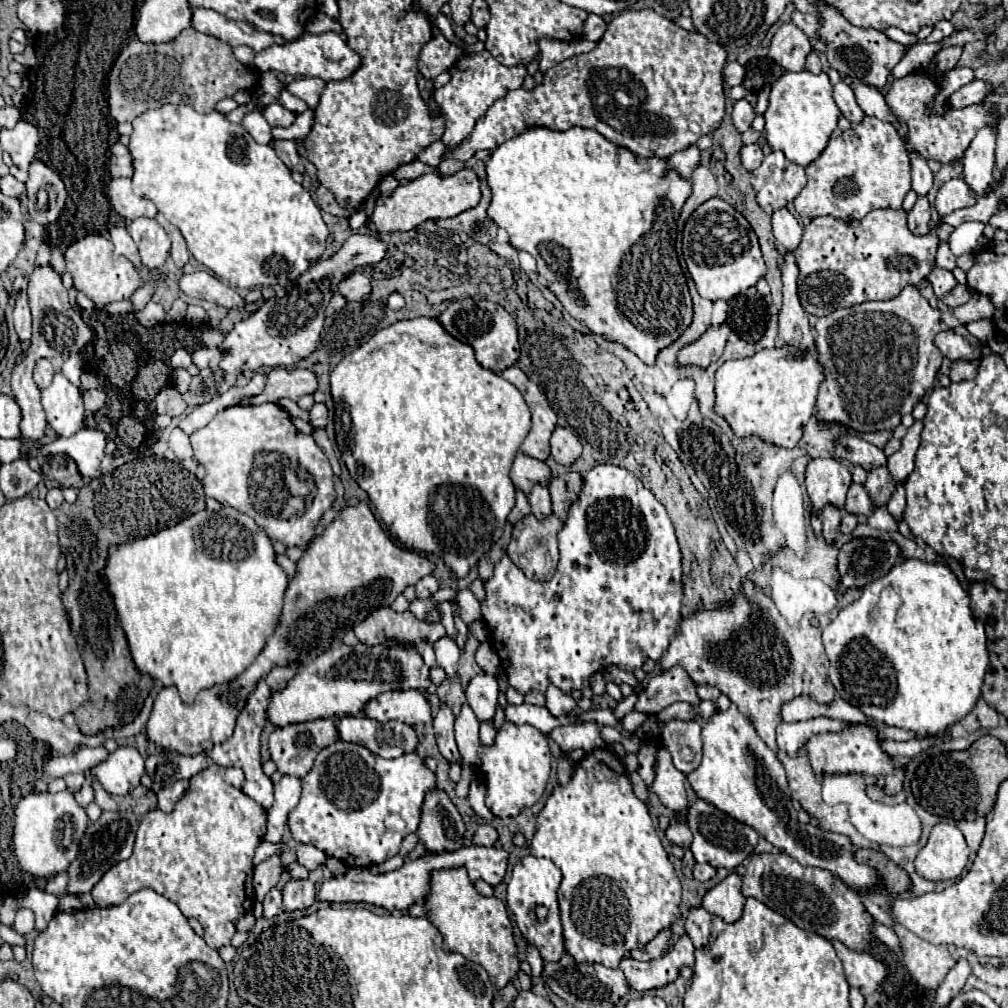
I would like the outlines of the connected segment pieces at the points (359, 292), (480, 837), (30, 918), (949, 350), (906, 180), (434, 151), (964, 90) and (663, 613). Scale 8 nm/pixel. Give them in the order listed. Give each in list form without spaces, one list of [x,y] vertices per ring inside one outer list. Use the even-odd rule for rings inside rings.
[[[359,271],[349,273],[349,277],[345,277],[345,281],[341,281],[341,285],[339,285],[339,293],[347,301],[361,301],[369,291],[371,291],[369,279]]]
[[[481,825],[473,837],[473,845],[491,847],[497,841],[497,831],[491,825]]]
[[[19,909],[13,927],[17,933],[29,933],[35,929],[35,913],[31,909]]]
[[[955,331],[939,333],[935,337],[935,345],[951,361],[979,361],[981,359],[981,345],[973,345],[971,341],[957,335]]]
[[[865,117],[855,129],[829,141],[823,153],[805,167],[807,185],[793,199],[801,217],[833,215],[835,219],[861,219],[873,209],[899,209],[911,189],[909,157],[891,123]]]
[[[435,141],[433,145],[425,147],[425,149],[417,155],[417,159],[419,159],[419,161],[423,161],[425,165],[437,167],[437,165],[439,165],[439,161],[441,161],[441,155],[443,155],[443,153],[445,153],[445,143],[443,143],[443,141]]]
[[[971,81],[971,83],[963,85],[959,91],[955,91],[951,95],[951,107],[953,109],[963,109],[963,107],[975,105],[975,103],[979,103],[985,97],[987,91],[989,91],[987,83],[983,83],[983,81]]]
[[[611,463],[593,467],[585,475],[583,491],[581,491],[579,499],[571,505],[569,517],[563,523],[563,529],[557,535],[557,539],[559,539],[561,559],[559,559],[557,571],[555,571],[555,575],[553,575],[551,581],[547,581],[547,583],[527,583],[527,579],[521,573],[521,569],[505,555],[495,565],[493,577],[485,583],[485,599],[481,601],[481,617],[483,617],[483,621],[489,627],[491,647],[497,651],[497,655],[501,659],[501,665],[503,665],[503,671],[505,671],[505,675],[509,679],[509,685],[513,689],[517,689],[521,695],[527,695],[529,691],[545,693],[549,685],[555,685],[563,693],[571,695],[573,689],[581,691],[583,687],[589,687],[591,675],[595,675],[599,671],[605,671],[605,669],[609,669],[613,665],[619,667],[619,669],[623,669],[623,671],[635,673],[635,669],[643,667],[645,659],[653,659],[653,661],[661,659],[661,655],[669,647],[669,643],[671,643],[671,639],[677,633],[677,627],[681,623],[681,607],[683,607],[683,583],[681,583],[681,575],[683,573],[681,573],[681,551],[679,551],[679,543],[677,543],[677,537],[675,537],[675,529],[671,525],[671,519],[669,519],[665,507],[653,497],[653,493],[649,489],[643,487],[641,479],[633,471],[627,471],[627,469],[623,469],[619,465],[611,465]]]

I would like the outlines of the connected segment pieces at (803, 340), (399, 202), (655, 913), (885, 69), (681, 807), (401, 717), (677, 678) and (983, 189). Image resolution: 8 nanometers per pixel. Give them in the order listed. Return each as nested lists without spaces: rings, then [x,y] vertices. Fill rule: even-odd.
[[[787,251],[781,267],[783,281],[783,309],[779,313],[779,337],[797,349],[807,349],[813,345],[811,329],[807,323],[807,313],[797,297],[797,259],[795,251]]]
[[[461,169],[459,173],[451,177],[441,177],[439,173],[429,173],[421,175],[415,181],[399,185],[391,195],[379,195],[375,201],[375,207],[369,215],[367,227],[369,231],[389,235],[397,231],[409,231],[421,225],[427,219],[447,219],[455,217],[471,207],[475,207],[481,199],[479,191],[479,179],[475,171],[471,169]]]
[[[601,747],[601,749],[595,749],[593,753],[587,753],[581,761],[577,761],[573,765],[573,771],[571,771],[571,779],[567,785],[561,785],[561,783],[555,783],[553,787],[553,793],[549,795],[549,799],[545,801],[545,807],[543,811],[537,815],[537,831],[533,835],[533,841],[531,841],[531,855],[533,857],[545,857],[545,859],[551,859],[563,873],[563,881],[561,881],[561,887],[559,887],[559,907],[561,907],[561,921],[563,921],[563,937],[565,937],[565,949],[575,957],[577,963],[601,963],[605,967],[611,967],[611,969],[617,969],[619,961],[629,955],[631,949],[637,949],[637,947],[645,947],[661,929],[667,929],[679,915],[679,901],[681,901],[681,883],[675,875],[675,869],[673,869],[673,863],[669,861],[663,845],[661,845],[661,839],[657,837],[657,831],[653,827],[653,819],[649,817],[649,811],[647,811],[647,805],[635,797],[633,793],[633,785],[629,781],[629,775],[625,771],[625,765],[623,761],[609,749],[609,747]]]
[[[819,1],[819,5],[821,5],[821,15],[823,15],[823,25],[819,29],[819,35],[827,43],[827,59],[829,59],[829,55],[841,55],[841,59],[847,63],[849,71],[855,73],[857,79],[865,81],[871,87],[883,87],[887,83],[891,69],[905,55],[905,47],[887,39],[885,33],[881,33],[881,31],[859,29],[859,27],[851,25],[837,9],[829,7],[823,1]]]
[[[667,747],[657,751],[657,777],[651,791],[661,799],[665,807],[675,811],[681,819],[687,813],[687,795],[685,795],[685,775],[673,765],[671,753]]]
[[[389,691],[379,693],[363,713],[375,721],[401,721],[407,725],[431,725],[431,709],[421,691]]]
[[[671,667],[669,671],[663,671],[663,675],[653,677],[645,691],[639,695],[635,711],[645,715],[657,715],[675,701],[699,703],[695,683],[689,679],[683,667]]]
[[[989,123],[977,131],[963,157],[963,179],[975,193],[987,193],[997,147],[997,125]]]

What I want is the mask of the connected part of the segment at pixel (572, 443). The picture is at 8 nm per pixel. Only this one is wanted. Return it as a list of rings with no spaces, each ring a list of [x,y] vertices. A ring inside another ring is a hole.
[[[557,427],[551,437],[551,457],[569,467],[581,455],[581,441],[565,427]]]

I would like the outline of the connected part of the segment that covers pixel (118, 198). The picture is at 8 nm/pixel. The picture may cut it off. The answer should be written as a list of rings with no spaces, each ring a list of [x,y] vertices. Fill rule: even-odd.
[[[113,179],[109,183],[109,191],[107,191],[107,197],[113,205],[113,209],[125,217],[127,221],[133,221],[137,217],[153,217],[157,213],[157,209],[153,207],[151,201],[145,203],[143,197],[135,197],[131,189],[127,189],[131,181],[129,179]],[[147,205],[147,207],[145,207]]]

